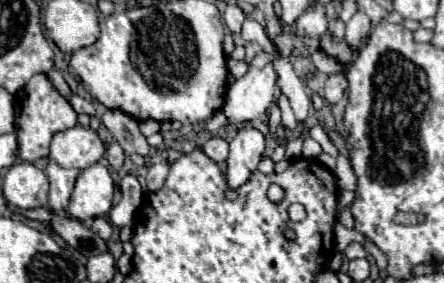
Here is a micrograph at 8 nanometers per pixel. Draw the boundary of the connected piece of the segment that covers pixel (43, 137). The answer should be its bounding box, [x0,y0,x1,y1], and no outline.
[16,73,78,161]

